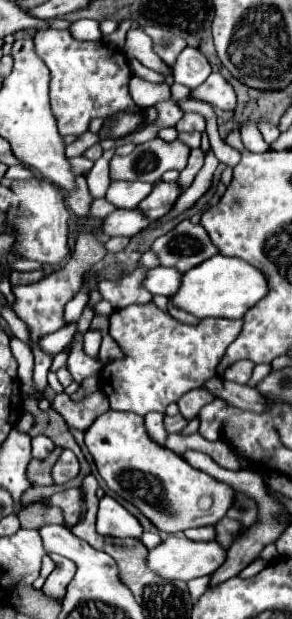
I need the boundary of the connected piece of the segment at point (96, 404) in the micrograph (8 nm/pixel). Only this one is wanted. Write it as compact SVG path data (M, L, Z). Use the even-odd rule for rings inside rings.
M101 390L91 392L81 400L71 400L63 392L63 394L57 394L51 408L57 410L69 426L83 432L83 430L87 430L87 426L91 426L91 420L95 420L99 414L109 410L109 400Z

